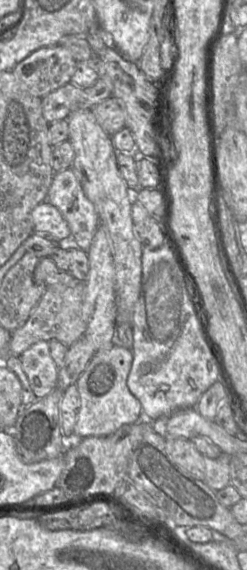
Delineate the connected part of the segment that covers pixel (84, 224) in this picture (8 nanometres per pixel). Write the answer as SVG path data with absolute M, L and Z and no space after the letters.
M67 168L54 174L46 200L54 205L66 220L71 231L68 244L73 244L87 251L99 228L99 218L93 203L85 195L73 169Z

